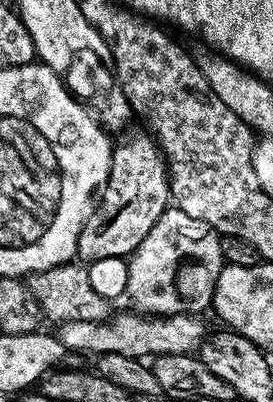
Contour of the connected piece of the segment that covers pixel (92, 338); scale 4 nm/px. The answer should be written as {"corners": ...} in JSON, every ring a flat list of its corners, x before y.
{"corners":[[143,313,113,314,103,323,70,321,58,327,58,338,65,348,74,351,92,351,93,356,106,353,126,353,126,357,147,360,158,355,187,355,195,352,206,338,206,330,195,315,165,315,153,317]]}

